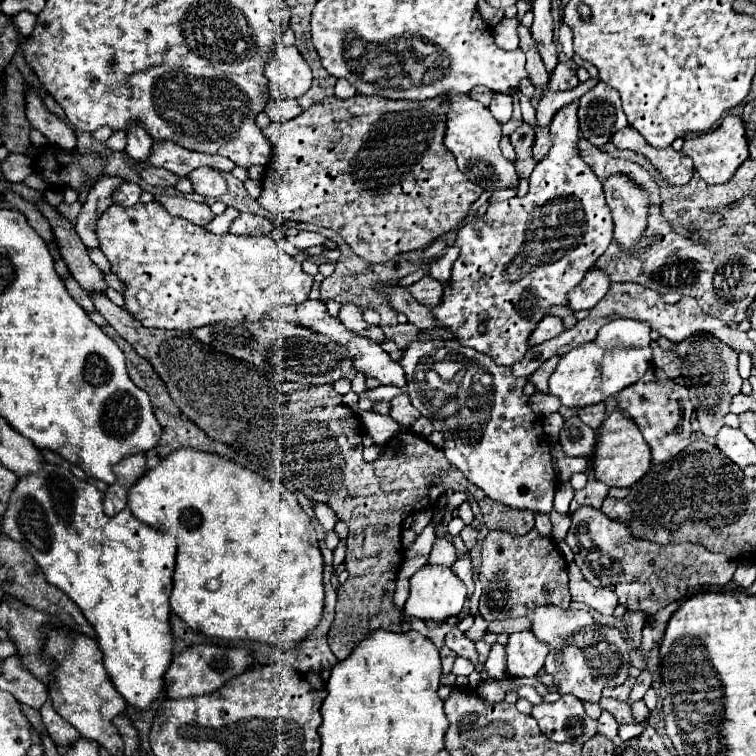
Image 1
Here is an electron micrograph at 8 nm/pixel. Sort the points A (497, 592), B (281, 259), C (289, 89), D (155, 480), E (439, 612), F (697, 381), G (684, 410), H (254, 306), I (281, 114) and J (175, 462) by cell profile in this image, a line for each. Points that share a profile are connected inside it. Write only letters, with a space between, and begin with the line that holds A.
A
B H
C
D J
E
F
G
I

